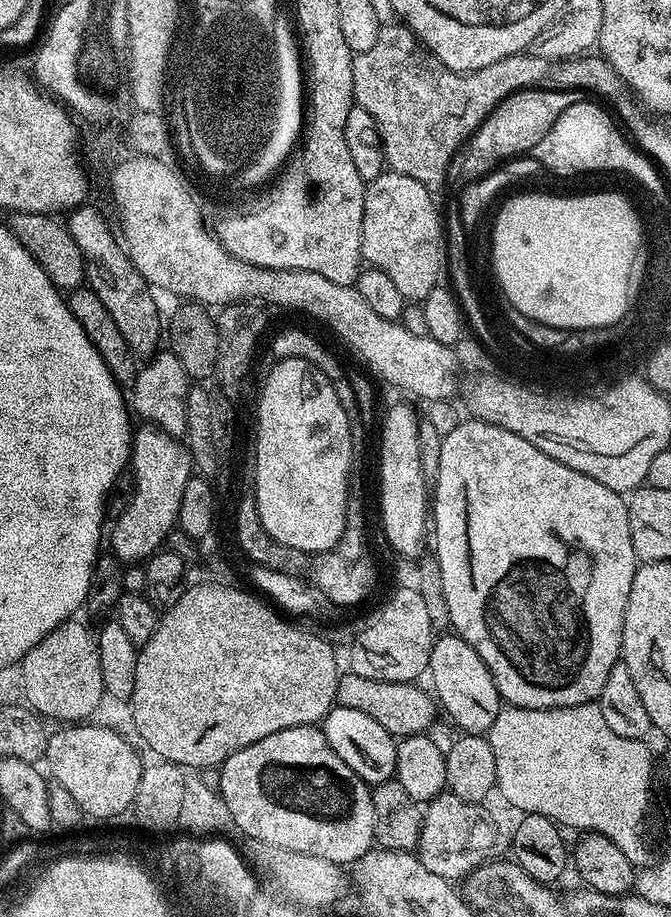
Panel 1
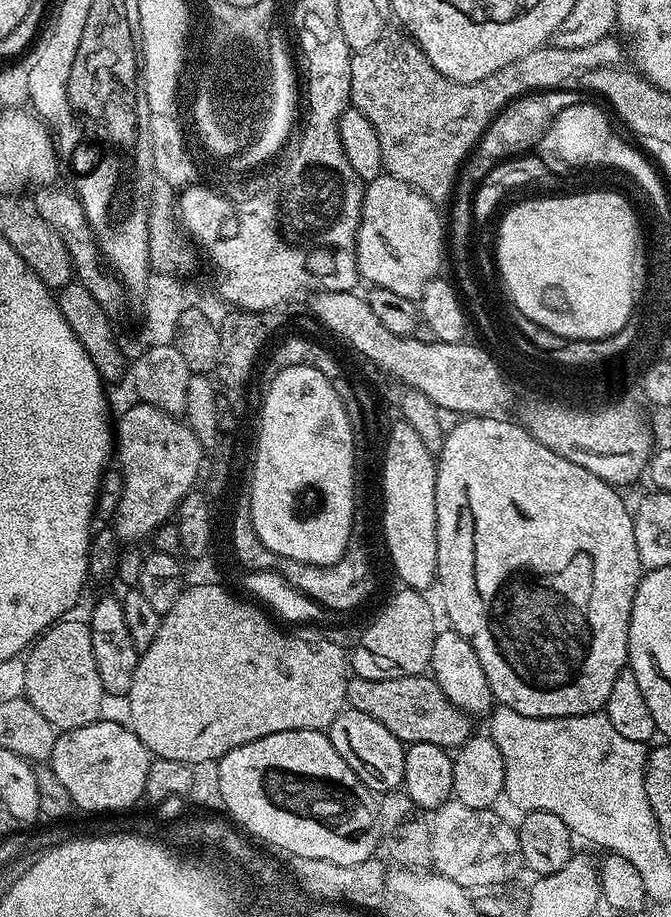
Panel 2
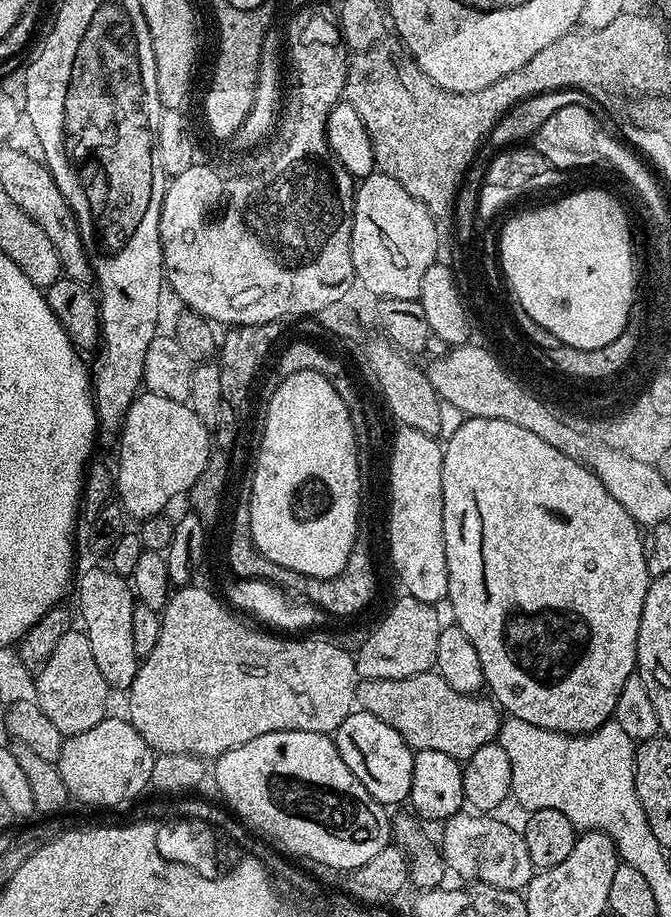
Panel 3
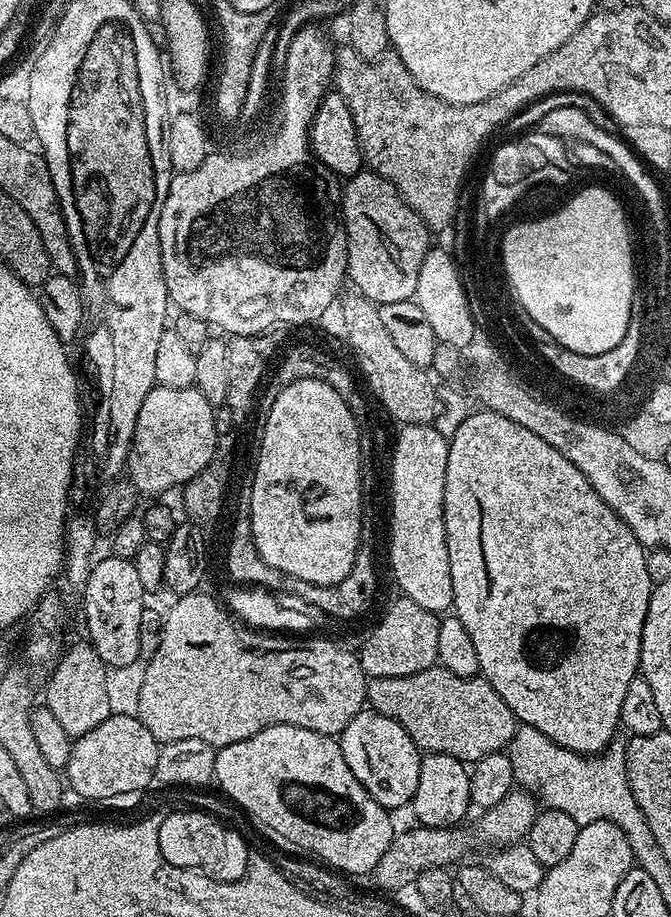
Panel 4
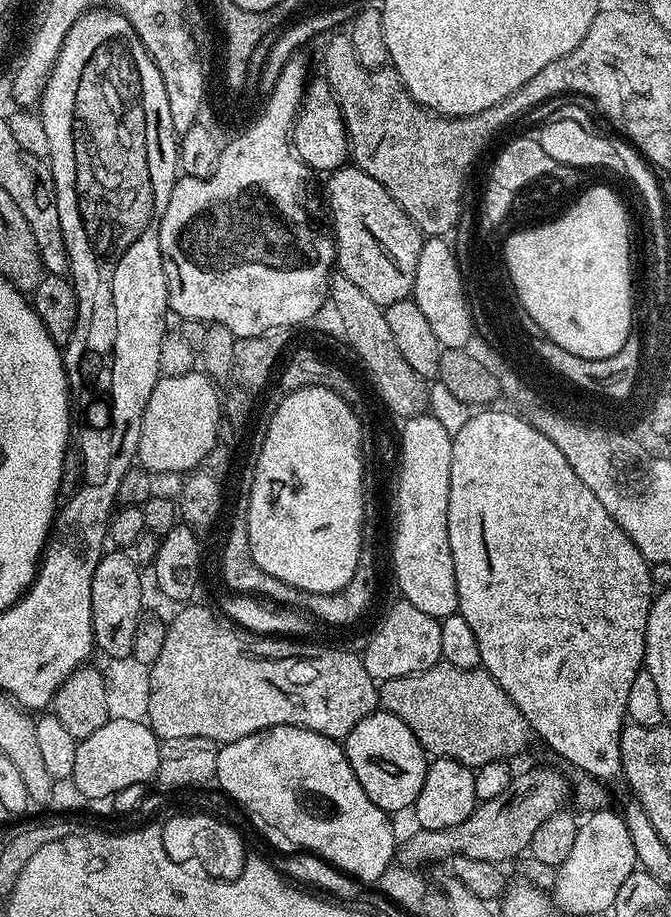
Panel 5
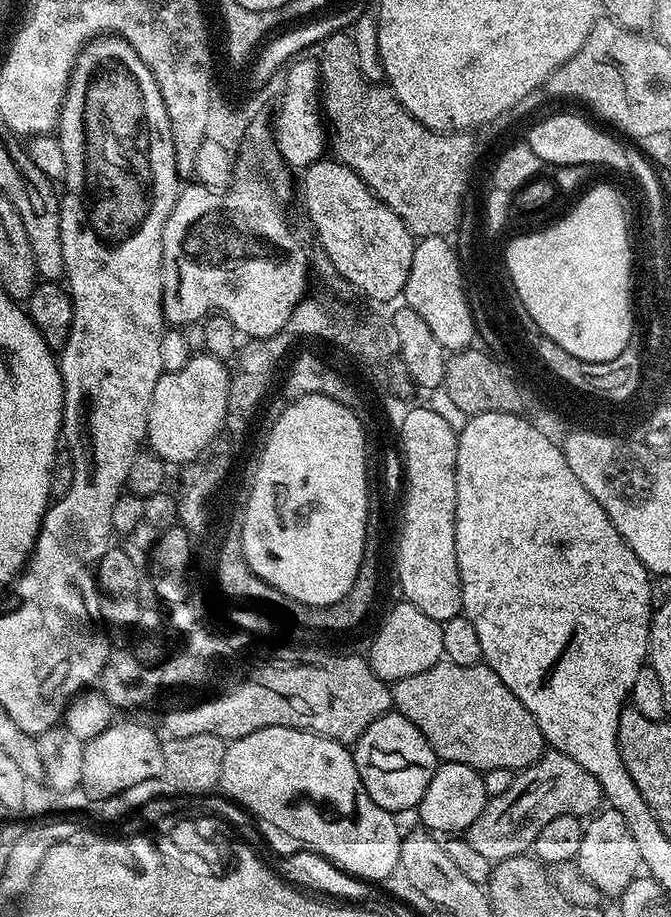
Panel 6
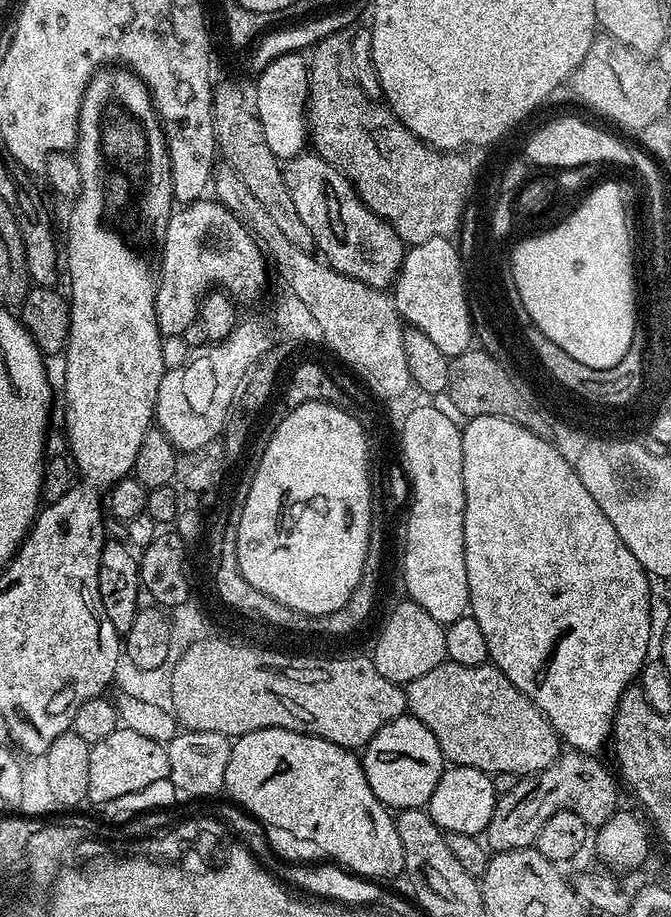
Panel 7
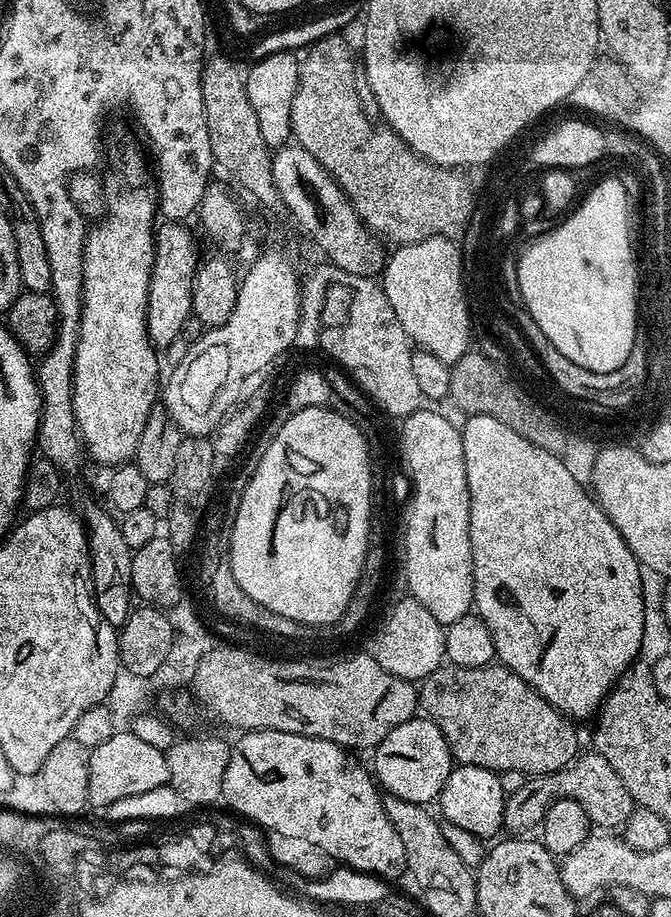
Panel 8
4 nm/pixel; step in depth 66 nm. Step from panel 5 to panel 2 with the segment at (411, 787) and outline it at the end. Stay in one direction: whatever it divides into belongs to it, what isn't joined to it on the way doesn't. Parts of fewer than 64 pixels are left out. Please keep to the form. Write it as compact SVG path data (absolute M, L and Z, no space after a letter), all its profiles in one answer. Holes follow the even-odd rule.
M345 707L326 729L326 734L334 750L342 754L342 762L346 762L346 766L350 766L354 774L358 774L358 778L373 794L395 792L403 785L405 745L394 738L394 734L390 734L390 730L382 726L382 722L374 722L374 718Z

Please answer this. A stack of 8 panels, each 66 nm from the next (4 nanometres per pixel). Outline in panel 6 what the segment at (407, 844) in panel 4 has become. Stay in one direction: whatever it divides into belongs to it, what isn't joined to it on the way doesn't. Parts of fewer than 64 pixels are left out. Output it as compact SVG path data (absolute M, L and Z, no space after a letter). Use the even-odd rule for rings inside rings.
M555 750L545 751L540 761L515 773L507 790L491 797L487 806L468 827L466 838L474 850L493 862L523 856L538 838L542 826L559 816L591 817L601 811L604 792L590 770L582 770L574 758Z

